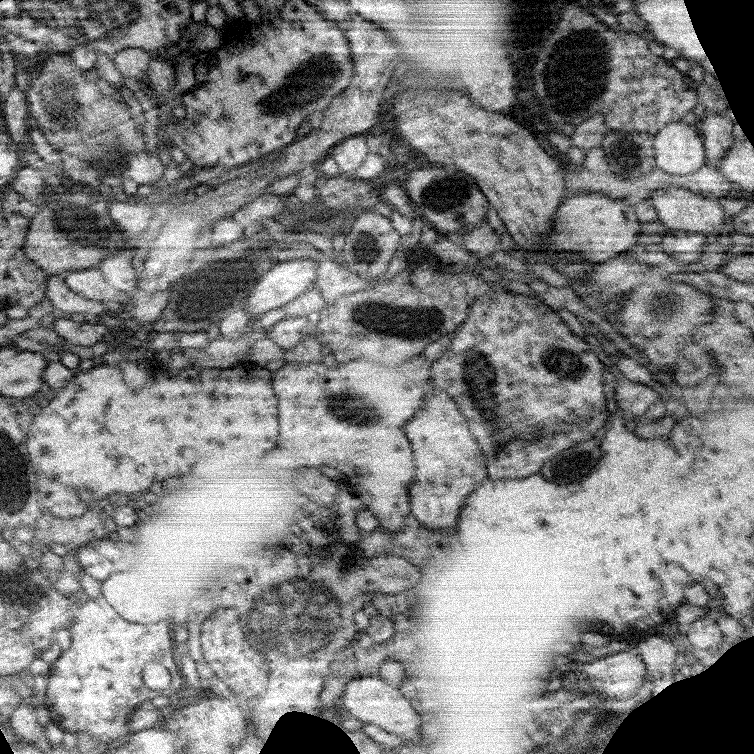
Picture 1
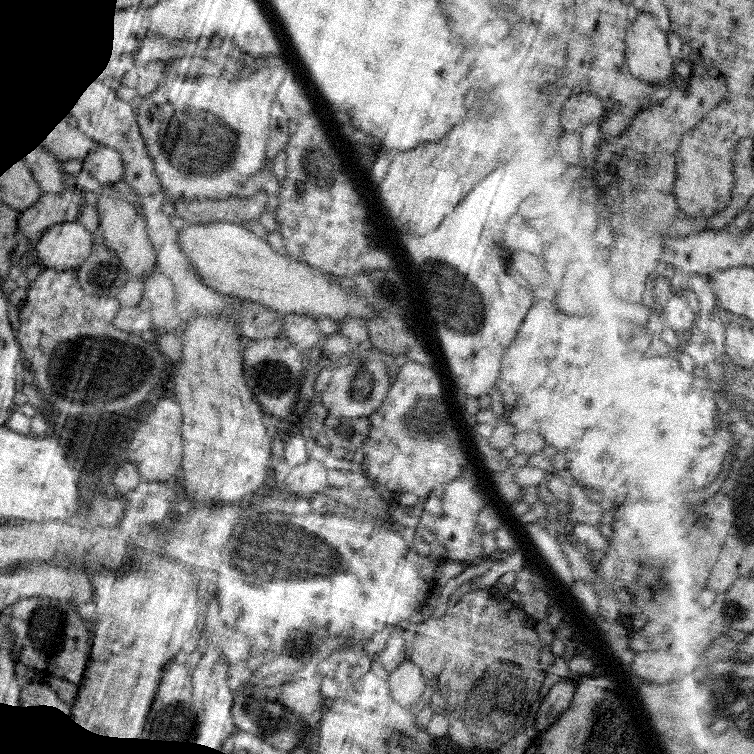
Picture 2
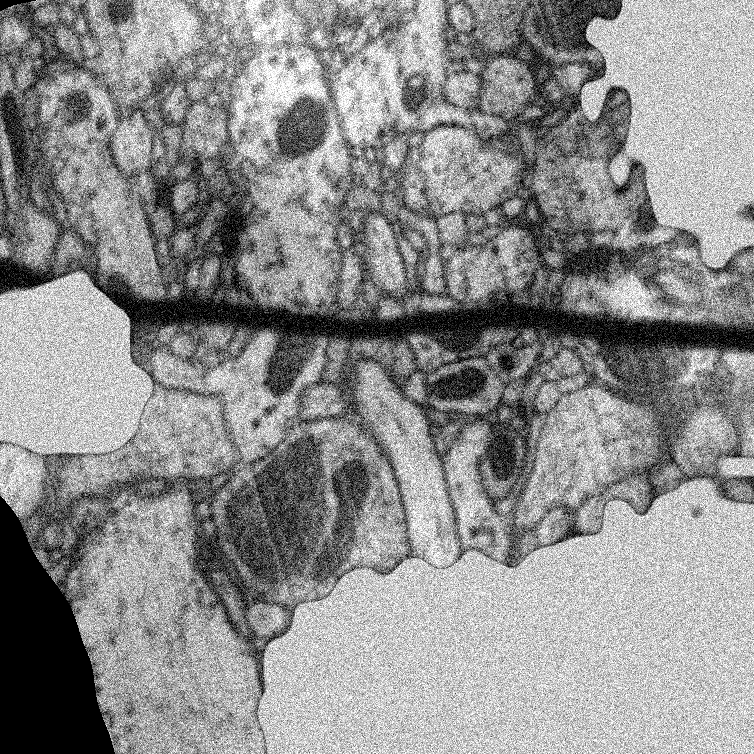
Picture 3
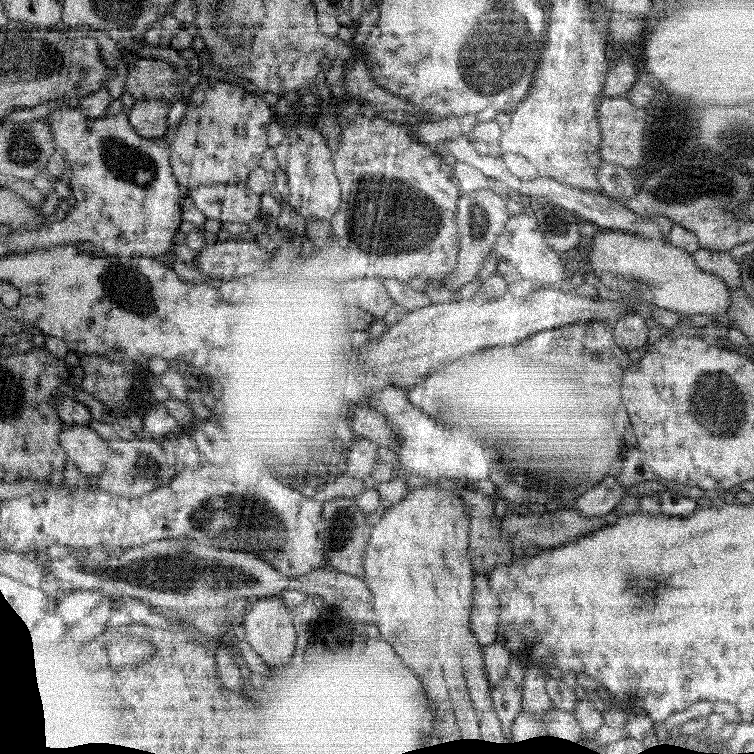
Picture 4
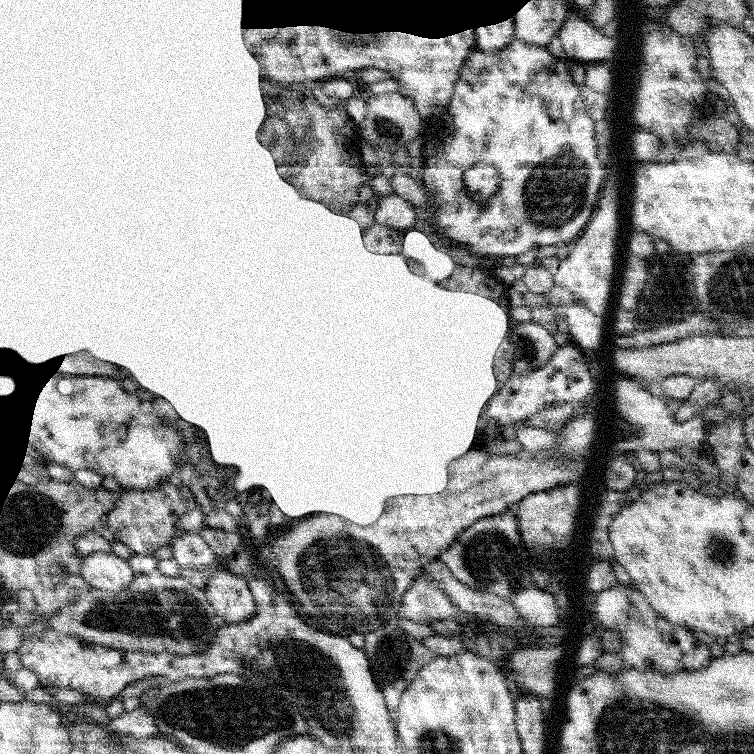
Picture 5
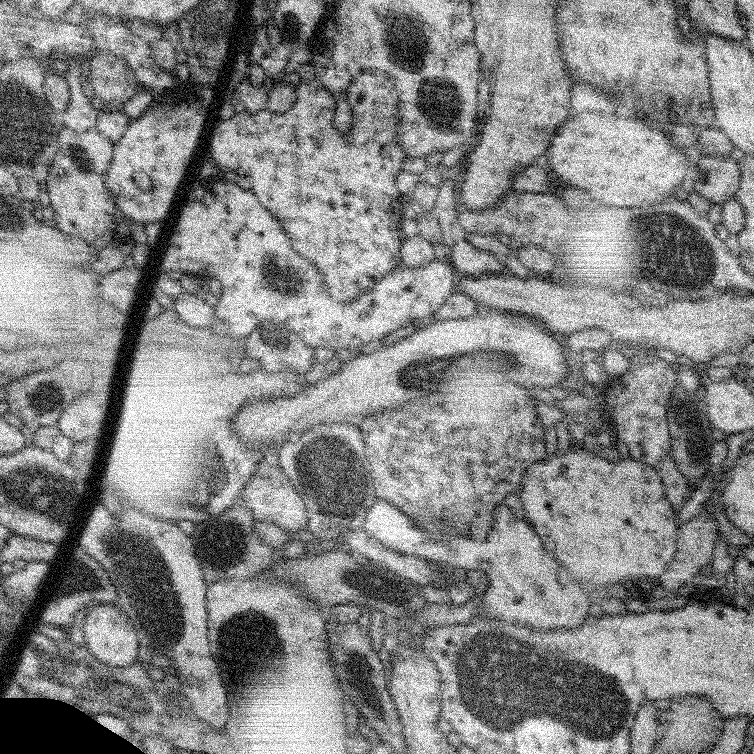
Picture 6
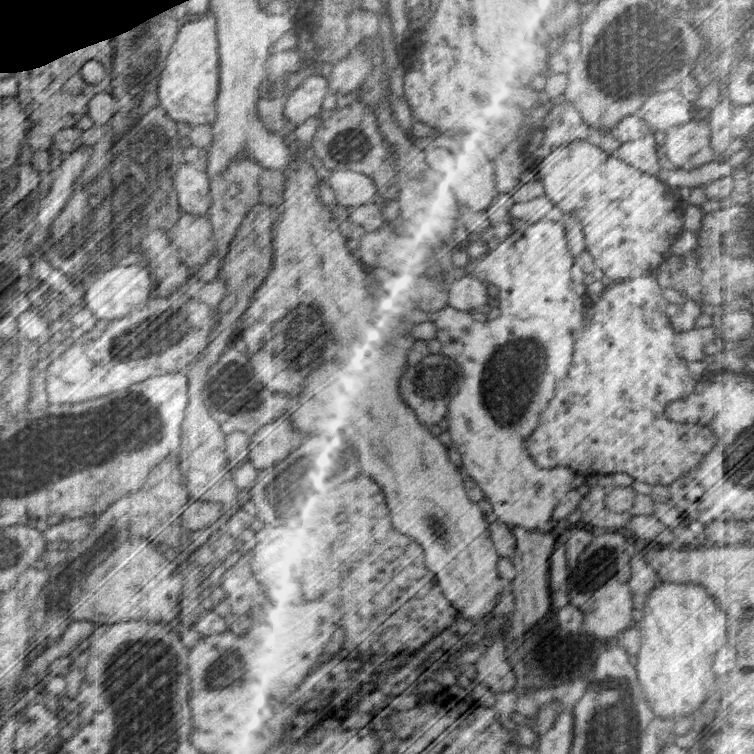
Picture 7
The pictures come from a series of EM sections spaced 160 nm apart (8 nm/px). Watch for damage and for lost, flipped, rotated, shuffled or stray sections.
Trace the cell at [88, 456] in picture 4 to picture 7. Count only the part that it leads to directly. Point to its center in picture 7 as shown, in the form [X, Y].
[304, 103]

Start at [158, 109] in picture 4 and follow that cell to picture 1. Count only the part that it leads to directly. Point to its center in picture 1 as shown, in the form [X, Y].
[60, 297]

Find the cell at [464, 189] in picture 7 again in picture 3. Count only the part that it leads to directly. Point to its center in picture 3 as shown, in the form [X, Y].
[383, 258]

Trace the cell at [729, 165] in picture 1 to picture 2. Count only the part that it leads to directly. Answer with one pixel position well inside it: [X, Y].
[11, 179]

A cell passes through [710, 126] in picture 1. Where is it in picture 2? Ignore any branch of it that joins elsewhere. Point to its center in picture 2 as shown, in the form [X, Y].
[47, 209]

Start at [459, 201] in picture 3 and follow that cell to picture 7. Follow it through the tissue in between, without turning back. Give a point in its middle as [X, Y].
[628, 220]

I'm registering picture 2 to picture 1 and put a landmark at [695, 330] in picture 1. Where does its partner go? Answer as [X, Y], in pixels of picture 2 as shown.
[191, 103]

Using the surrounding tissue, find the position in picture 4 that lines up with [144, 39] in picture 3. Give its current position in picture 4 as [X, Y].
[5, 418]

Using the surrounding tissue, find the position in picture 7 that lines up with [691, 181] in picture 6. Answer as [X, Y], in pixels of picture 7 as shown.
[674, 753]

